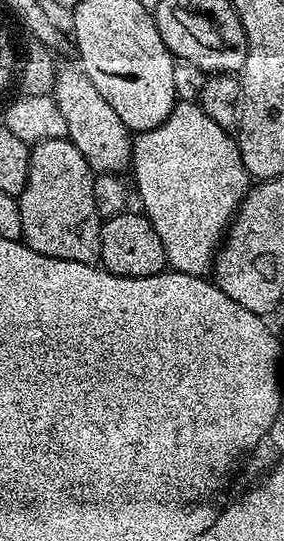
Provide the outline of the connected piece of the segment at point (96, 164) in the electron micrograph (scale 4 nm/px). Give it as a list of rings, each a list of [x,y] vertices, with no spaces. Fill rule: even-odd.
[[[80,65],[57,66],[57,78],[54,80],[51,95],[59,104],[63,118],[67,120],[67,137],[70,142],[83,152],[83,160],[97,174],[116,174],[130,169],[133,156],[133,138],[130,130],[125,127],[123,120],[103,96],[95,89],[95,84],[87,77]]]

